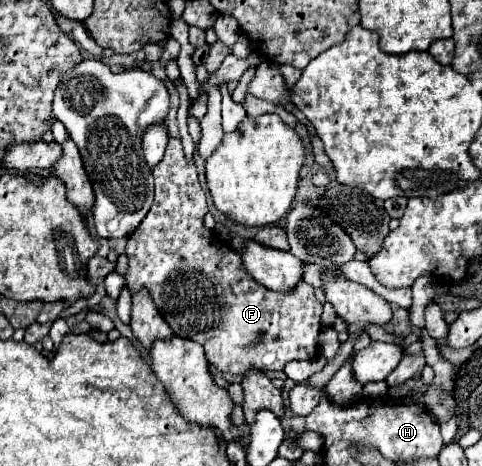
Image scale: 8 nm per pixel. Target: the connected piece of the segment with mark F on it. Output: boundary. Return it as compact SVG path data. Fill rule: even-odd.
M170 139L162 161L152 169L156 193L154 203L138 229L130 235L126 245L126 255L130 261L126 285L130 291L146 287L152 299L178 337L192 339L200 343L206 351L206 359L218 371L228 371L242 375L248 369L278 371L292 359L312 359L318 355L318 335L322 331L320 315L322 305L314 297L314 287L300 281L290 293L274 293L264 285L256 283L244 269L240 255L222 243L210 229L204 227L202 219L208 213L206 195L198 181L194 163L188 163L182 151L180 139Z

